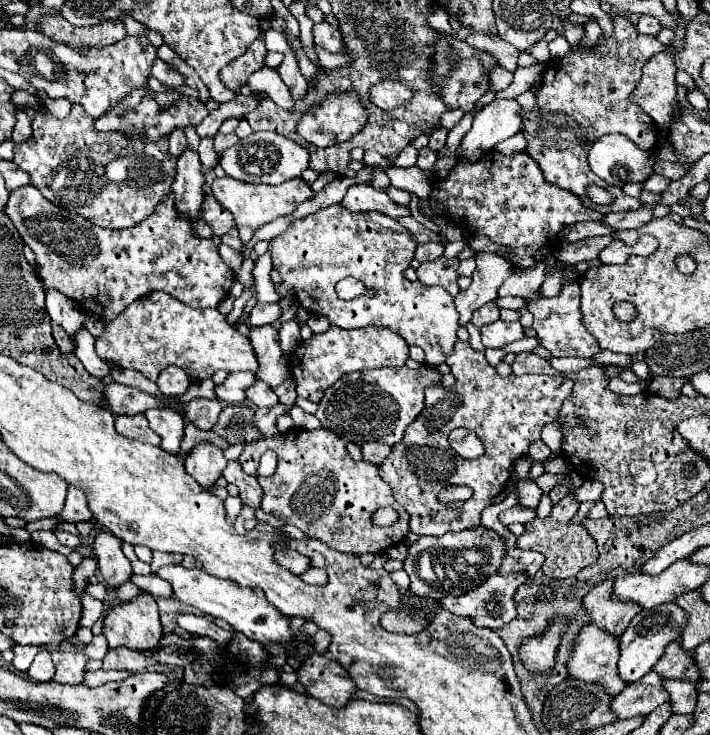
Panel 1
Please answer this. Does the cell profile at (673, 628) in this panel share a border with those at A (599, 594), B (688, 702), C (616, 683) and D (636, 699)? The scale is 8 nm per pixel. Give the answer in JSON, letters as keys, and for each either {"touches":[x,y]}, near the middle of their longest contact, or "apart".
{"A":{"touches":[630,621]},"B":"apart","C":{"touches":[618,661]},"D":{"touches":[641,677]}}

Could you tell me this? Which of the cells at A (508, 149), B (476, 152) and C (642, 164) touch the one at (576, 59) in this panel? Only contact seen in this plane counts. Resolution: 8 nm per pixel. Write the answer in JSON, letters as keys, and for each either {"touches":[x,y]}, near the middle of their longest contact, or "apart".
{"A":{"touches":[525,141]},"B":{"touches":[520,119]},"C":{"touches":[598,139]}}

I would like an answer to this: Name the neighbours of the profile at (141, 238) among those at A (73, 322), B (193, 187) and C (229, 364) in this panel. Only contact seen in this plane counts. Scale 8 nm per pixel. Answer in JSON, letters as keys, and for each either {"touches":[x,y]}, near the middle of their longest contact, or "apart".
{"A":{"touches":[68,298]},"B":{"touches":[176,209]},"C":{"touches":[165,293]}}

